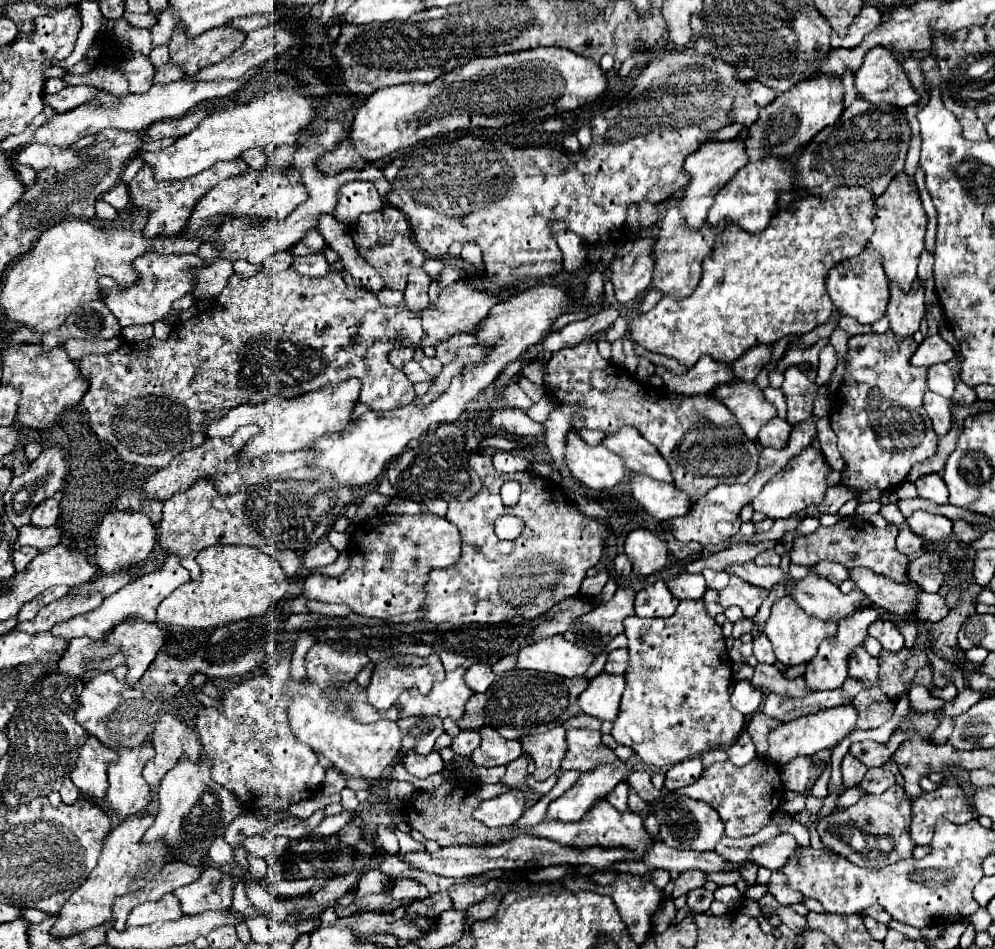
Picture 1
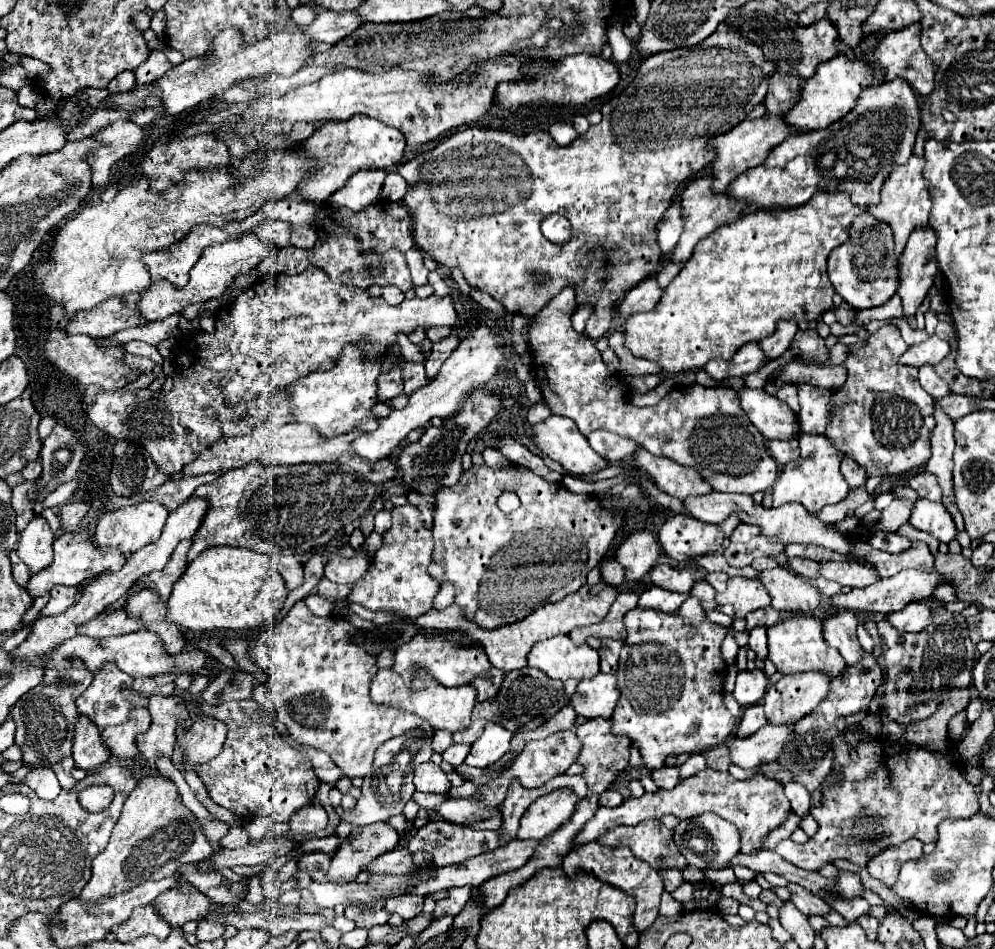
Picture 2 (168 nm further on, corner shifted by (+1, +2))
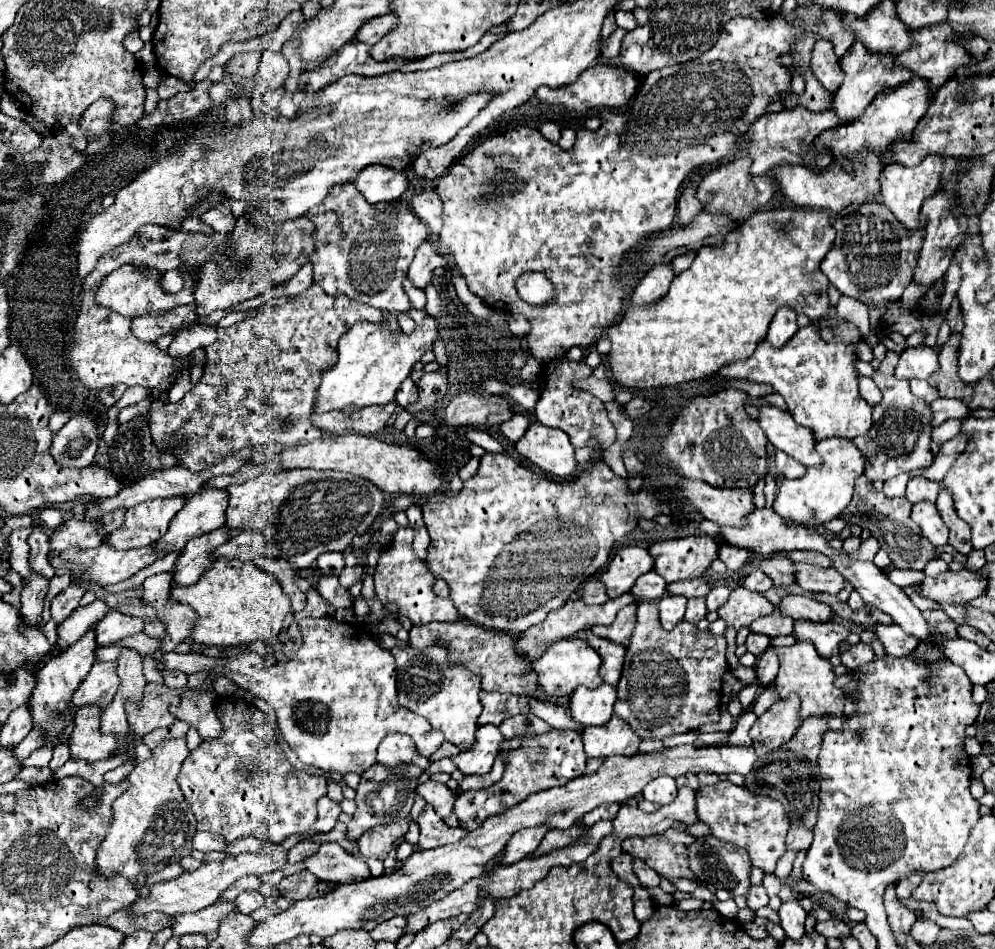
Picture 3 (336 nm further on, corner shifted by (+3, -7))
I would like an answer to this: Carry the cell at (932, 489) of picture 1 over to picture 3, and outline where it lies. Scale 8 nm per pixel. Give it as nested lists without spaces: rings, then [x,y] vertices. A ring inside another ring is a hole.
[[[914,476],[914,478],[908,480],[908,488],[906,488],[904,498],[908,498],[912,504],[922,502],[922,500],[932,500],[932,502],[936,502],[940,490],[942,490],[940,482],[928,480],[928,478],[924,478],[924,476]]]

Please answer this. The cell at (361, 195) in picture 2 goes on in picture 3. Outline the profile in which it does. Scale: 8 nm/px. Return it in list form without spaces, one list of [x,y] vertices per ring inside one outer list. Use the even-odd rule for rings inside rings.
[[[374,164],[362,170],[354,186],[362,192],[362,196],[370,202],[390,202],[398,200],[408,188],[408,176],[404,170],[392,170],[384,164]]]

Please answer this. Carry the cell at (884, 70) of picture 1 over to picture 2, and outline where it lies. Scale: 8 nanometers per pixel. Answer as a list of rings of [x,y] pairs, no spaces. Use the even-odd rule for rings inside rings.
[[[914,23],[914,25],[910,25],[902,31],[886,33],[882,37],[882,41],[878,43],[878,47],[874,49],[874,59],[872,61],[884,71],[884,81],[904,79],[918,95],[926,97],[934,89],[934,63],[926,57],[924,49],[920,45],[918,29],[920,29],[920,25]]]

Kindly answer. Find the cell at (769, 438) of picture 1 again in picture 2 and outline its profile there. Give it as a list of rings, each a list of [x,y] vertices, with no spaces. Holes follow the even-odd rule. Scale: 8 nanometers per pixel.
[[[792,437],[788,441],[778,441],[778,439],[772,439],[768,441],[768,449],[770,449],[770,455],[778,461],[778,463],[790,463],[794,459],[798,459],[798,439]]]

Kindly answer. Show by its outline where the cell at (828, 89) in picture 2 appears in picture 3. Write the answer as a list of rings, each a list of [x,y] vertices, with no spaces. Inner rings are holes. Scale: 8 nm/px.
[[[856,40],[850,46],[850,50],[844,54],[844,58],[840,60],[840,66],[844,72],[844,82],[834,92],[832,112],[842,120],[854,120],[854,118],[864,114],[864,110],[876,98],[876,94],[880,94],[886,88],[894,88],[894,86],[900,86],[904,82],[910,82],[914,76],[912,70],[900,68],[900,66],[896,68],[894,58],[896,58],[894,54],[872,54],[872,52],[868,52],[868,48],[862,42]]]

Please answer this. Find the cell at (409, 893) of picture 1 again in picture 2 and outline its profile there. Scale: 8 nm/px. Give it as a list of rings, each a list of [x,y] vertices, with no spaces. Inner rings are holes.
[[[400,895],[400,897],[392,897],[386,901],[386,911],[390,913],[398,913],[402,919],[410,919],[416,917],[418,913],[422,913],[422,905],[424,905],[424,897],[420,895]]]

